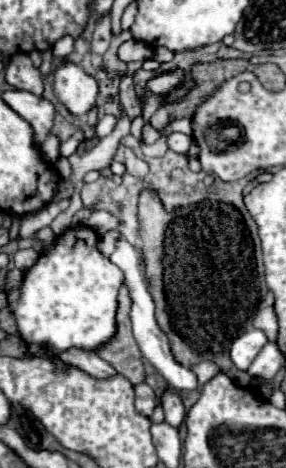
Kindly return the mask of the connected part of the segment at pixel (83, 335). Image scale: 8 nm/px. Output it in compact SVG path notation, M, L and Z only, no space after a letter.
M78 226L66 230L52 252L42 254L24 274L22 298L16 302L16 322L22 338L30 342L30 352L42 356L42 342L64 350L70 346L96 350L114 336L116 296L122 286L122 272L98 248L98 234Z

